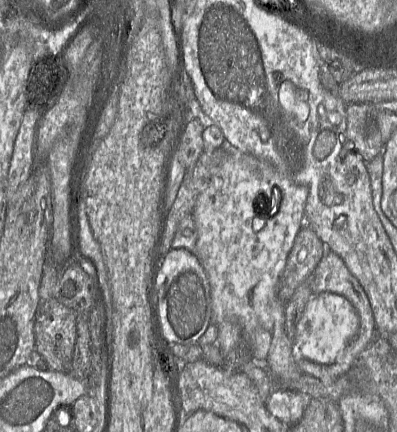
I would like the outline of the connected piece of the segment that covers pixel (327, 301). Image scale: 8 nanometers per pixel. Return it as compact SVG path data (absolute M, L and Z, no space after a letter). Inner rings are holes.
M324 292L308 301L296 325L293 342L298 355L316 363L332 364L356 337L359 328L360 319L350 301L339 294Z

